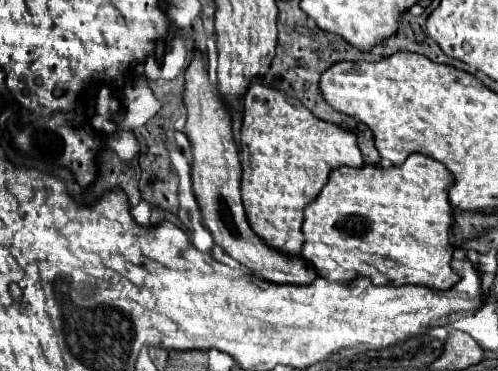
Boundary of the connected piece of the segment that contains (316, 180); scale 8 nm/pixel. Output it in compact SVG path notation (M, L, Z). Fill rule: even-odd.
M259 82L251 84L245 100L243 100L243 126L241 126L241 166L243 166L243 178L241 178L241 196L243 196L243 206L247 212L247 218L251 222L253 232L267 244L273 246L275 250L283 252L285 256L299 256L305 236L301 232L303 224L303 208L311 204L321 188L327 184L329 174L335 168L341 166L351 166L351 168L361 168L363 166L363 156L357 146L357 138L353 140L353 132L343 130L337 124L319 120L313 116L299 100L263 86Z

